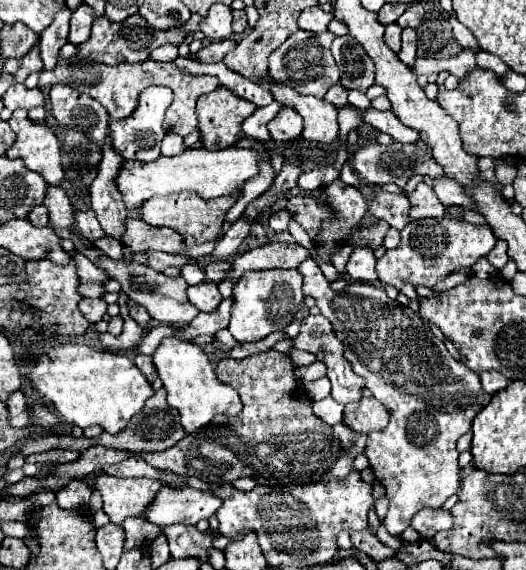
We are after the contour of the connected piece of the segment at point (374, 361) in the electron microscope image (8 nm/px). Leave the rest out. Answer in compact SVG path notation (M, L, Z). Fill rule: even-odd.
M305 283L305 295L313 297L317 301L317 307L325 309L323 315L329 317L335 333L343 341L345 357L353 365L353 371L367 381L367 389L373 393L373 397L389 409L389 425L379 433L369 433L365 455L377 481L387 489L389 511L383 523L391 535L401 535L401 531L409 527L417 511L425 507L441 507L451 495L457 493L461 477L457 465L459 453L455 449L455 443L463 433L471 429L473 417L491 401L491 397L483 391L479 375L465 367L461 361L453 359L443 341L437 339L423 323L423 319L415 315L409 307L403 307L397 301L389 301L389 305L385 305L379 299L351 297L345 293L335 293L333 289L325 289L323 293L323 285L317 285L313 289L311 283Z

